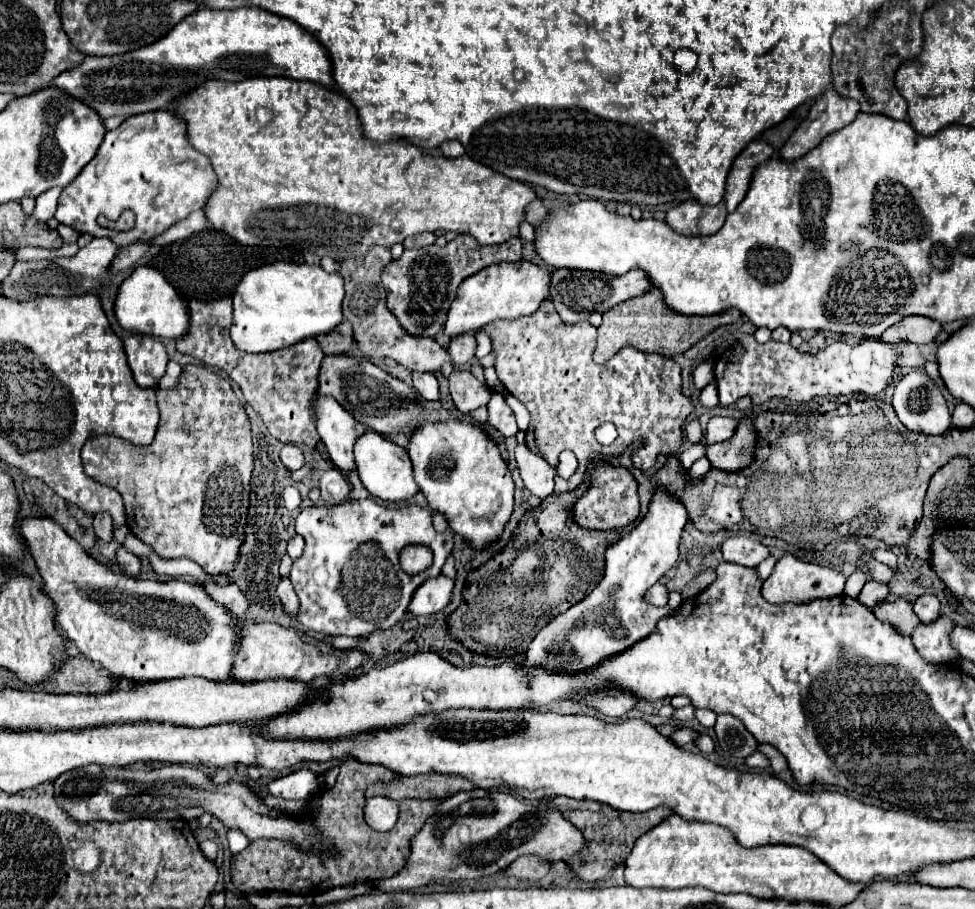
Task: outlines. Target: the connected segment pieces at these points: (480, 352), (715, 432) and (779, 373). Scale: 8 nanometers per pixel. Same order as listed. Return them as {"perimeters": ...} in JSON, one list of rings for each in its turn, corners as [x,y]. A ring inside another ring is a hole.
{"perimeters":[[[[478,332],[476,340],[478,340],[476,358],[482,358],[482,356],[486,356],[492,350],[492,342],[490,342],[490,336],[486,336],[486,332]]],[[[712,416],[710,422],[708,422],[708,426],[706,426],[706,444],[714,444],[714,442],[728,440],[734,434],[736,424],[738,424],[736,418]]],[[[744,334],[730,352],[718,358],[714,366],[720,404],[730,406],[740,396],[752,396],[754,404],[762,404],[774,396],[790,398],[794,402],[806,402],[814,396],[840,396],[840,394],[864,394],[878,396],[892,384],[896,360],[900,356],[898,344],[884,342],[882,338],[864,338],[858,344],[834,342],[824,350],[810,354],[794,348],[792,344],[770,340],[758,344],[750,334]]]]}

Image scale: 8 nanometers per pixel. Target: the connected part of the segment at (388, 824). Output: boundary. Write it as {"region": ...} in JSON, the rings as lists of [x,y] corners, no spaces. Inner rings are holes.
{"region":[[[370,798],[366,802],[366,822],[378,830],[386,832],[396,824],[398,818],[398,804],[390,798]]]}

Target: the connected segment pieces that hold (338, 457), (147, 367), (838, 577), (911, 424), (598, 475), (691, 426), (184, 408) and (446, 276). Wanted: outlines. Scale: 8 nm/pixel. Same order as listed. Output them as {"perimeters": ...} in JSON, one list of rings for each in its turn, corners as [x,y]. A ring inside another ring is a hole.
{"perimeters":[[[[320,392],[314,394],[314,400],[310,402],[310,412],[314,412],[316,428],[330,454],[330,460],[342,472],[352,470],[352,446],[366,428],[356,422],[332,396],[324,396]]],[[[130,336],[124,340],[124,350],[136,384],[142,388],[156,388],[168,364],[164,344],[152,336]]],[[[784,556],[782,560],[776,562],[770,578],[762,584],[762,596],[770,604],[786,604],[786,602],[812,602],[818,598],[834,598],[844,594],[844,584],[846,578],[834,570],[834,568],[824,568],[818,564],[802,562],[794,556]]],[[[912,370],[896,384],[894,398],[892,398],[892,408],[894,408],[896,416],[902,420],[902,424],[906,428],[910,428],[912,432],[942,434],[942,432],[946,432],[952,426],[946,400],[944,400],[942,392],[938,390],[938,386],[932,382],[932,378],[926,372]]],[[[610,460],[594,462],[594,468],[590,470],[588,490],[578,498],[578,502],[574,502],[572,512],[574,520],[582,524],[582,528],[590,530],[614,530],[632,524],[640,514],[638,482],[634,474],[624,466],[612,466]]],[[[692,418],[692,420],[688,422],[688,426],[686,426],[686,440],[688,440],[690,444],[694,444],[694,442],[700,442],[702,436],[704,436],[704,432],[702,432],[700,420],[698,420],[698,418]]],[[[188,364],[178,388],[156,388],[160,424],[154,442],[136,446],[118,436],[94,436],[82,448],[82,464],[88,476],[104,486],[116,488],[124,500],[128,528],[160,558],[190,558],[208,574],[228,574],[238,566],[244,540],[246,510],[250,508],[250,478],[254,470],[254,446],[248,414],[232,392],[228,380]]],[[[456,236],[444,248],[432,244],[424,248],[404,250],[400,260],[392,260],[382,274],[382,284],[388,292],[388,308],[400,320],[402,328],[414,336],[436,336],[442,330],[446,312],[456,296],[458,284],[480,272],[486,266],[498,262],[518,262],[522,260],[522,240],[510,238],[504,244],[480,246],[472,236]]]]}

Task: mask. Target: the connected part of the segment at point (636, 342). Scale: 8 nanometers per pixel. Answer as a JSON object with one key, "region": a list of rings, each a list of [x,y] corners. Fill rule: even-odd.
{"region":[[[652,288],[650,292],[646,292],[642,296],[636,296],[636,298],[630,298],[630,300],[624,300],[622,304],[616,304],[608,312],[604,312],[602,326],[598,328],[598,346],[596,346],[596,352],[594,352],[594,360],[598,364],[604,364],[624,346],[632,346],[640,352],[656,352],[656,354],[662,354],[662,356],[684,354],[688,348],[698,344],[712,330],[720,328],[724,324],[736,322],[736,320],[728,318],[730,314],[732,312],[724,312],[724,314],[706,316],[706,318],[680,316],[678,312],[666,308],[666,304],[662,300],[662,292]]]}

